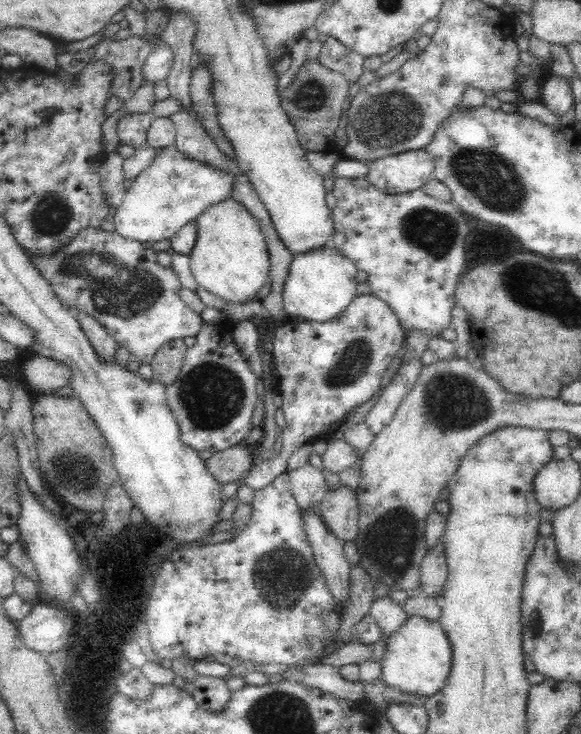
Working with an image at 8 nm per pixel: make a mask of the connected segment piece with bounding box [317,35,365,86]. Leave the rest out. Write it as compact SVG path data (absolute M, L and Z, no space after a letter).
M328 35L317 56L318 61L326 68L340 72L348 81L349 86L362 76L364 56L344 46L336 37Z

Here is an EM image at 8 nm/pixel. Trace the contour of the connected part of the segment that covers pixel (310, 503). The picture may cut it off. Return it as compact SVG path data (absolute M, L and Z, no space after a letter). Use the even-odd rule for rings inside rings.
M308 462L288 473L292 495L294 495L297 505L301 509L318 507L321 498L328 489L323 476L323 469L316 468Z

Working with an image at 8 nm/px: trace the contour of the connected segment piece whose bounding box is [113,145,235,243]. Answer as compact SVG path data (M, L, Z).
M175 145L157 148L151 163L129 182L113 216L115 231L125 239L141 243L172 238L209 206L232 197L234 181L235 174L186 157Z

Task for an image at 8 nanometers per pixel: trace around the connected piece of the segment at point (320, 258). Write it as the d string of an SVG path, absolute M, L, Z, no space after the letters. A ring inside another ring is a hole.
M318 247L292 257L282 296L291 319L326 322L340 316L356 296L357 268L354 261L334 247Z

